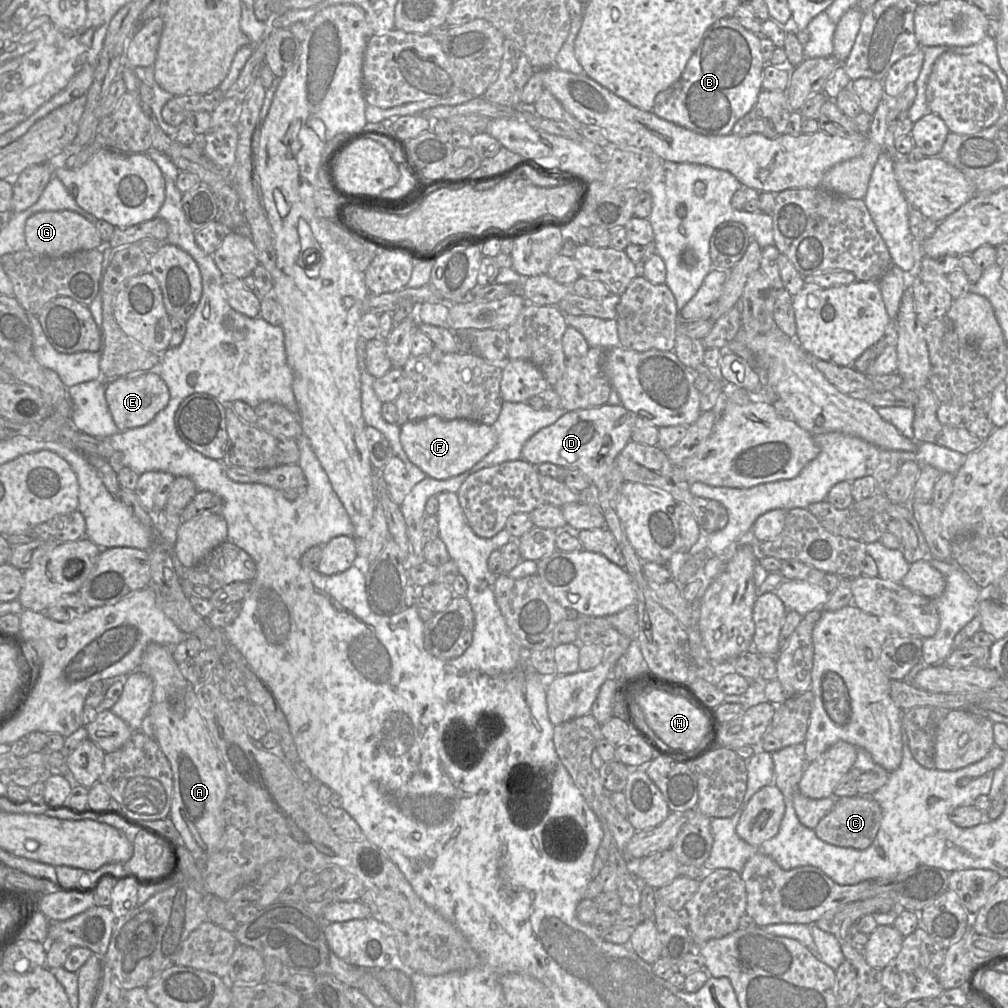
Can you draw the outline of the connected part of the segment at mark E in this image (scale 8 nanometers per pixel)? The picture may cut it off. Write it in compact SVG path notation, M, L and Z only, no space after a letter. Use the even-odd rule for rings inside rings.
M147 372L134 378L118 378L106 384L105 398L115 425L119 431L124 431L148 424L166 407L170 393L158 373Z

